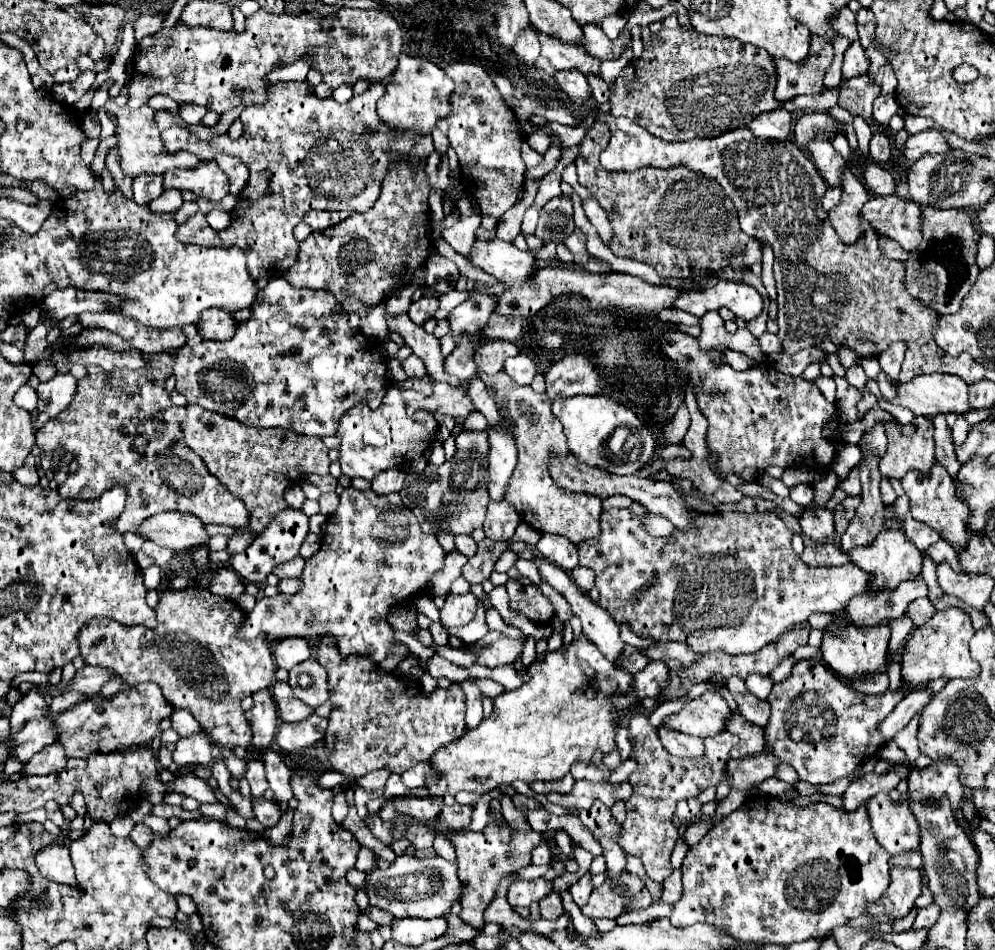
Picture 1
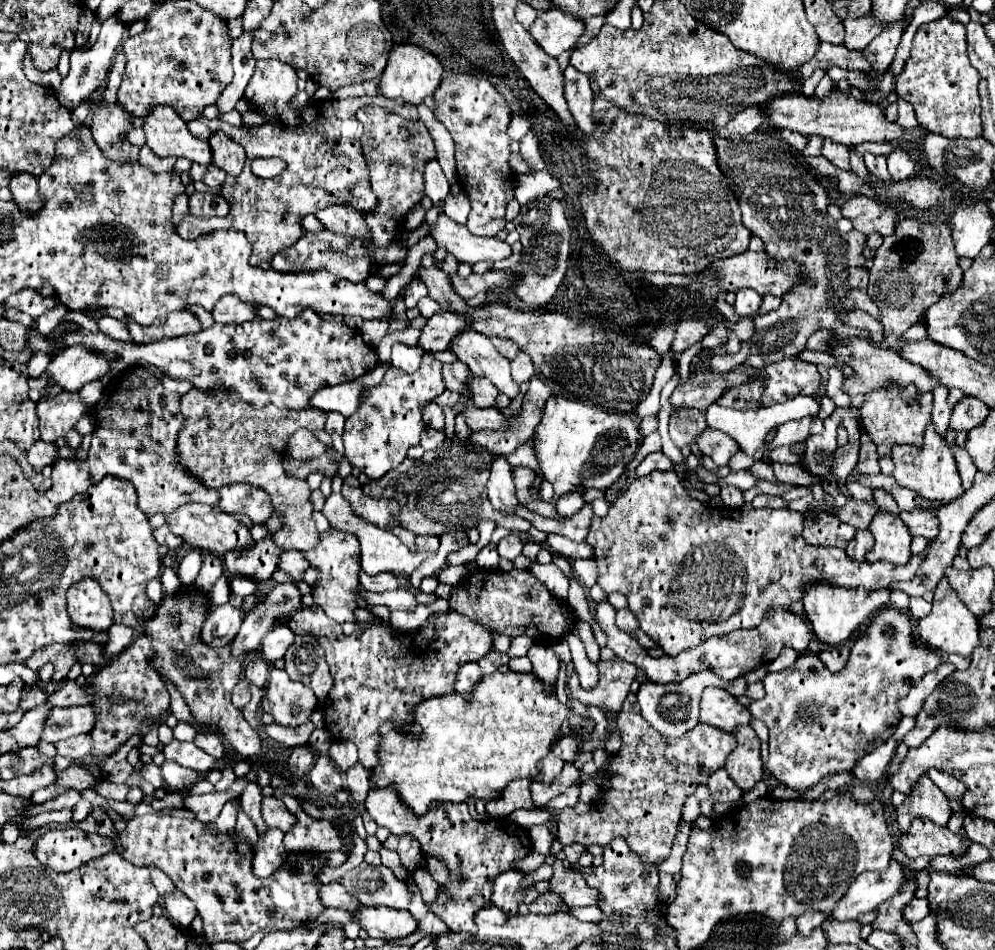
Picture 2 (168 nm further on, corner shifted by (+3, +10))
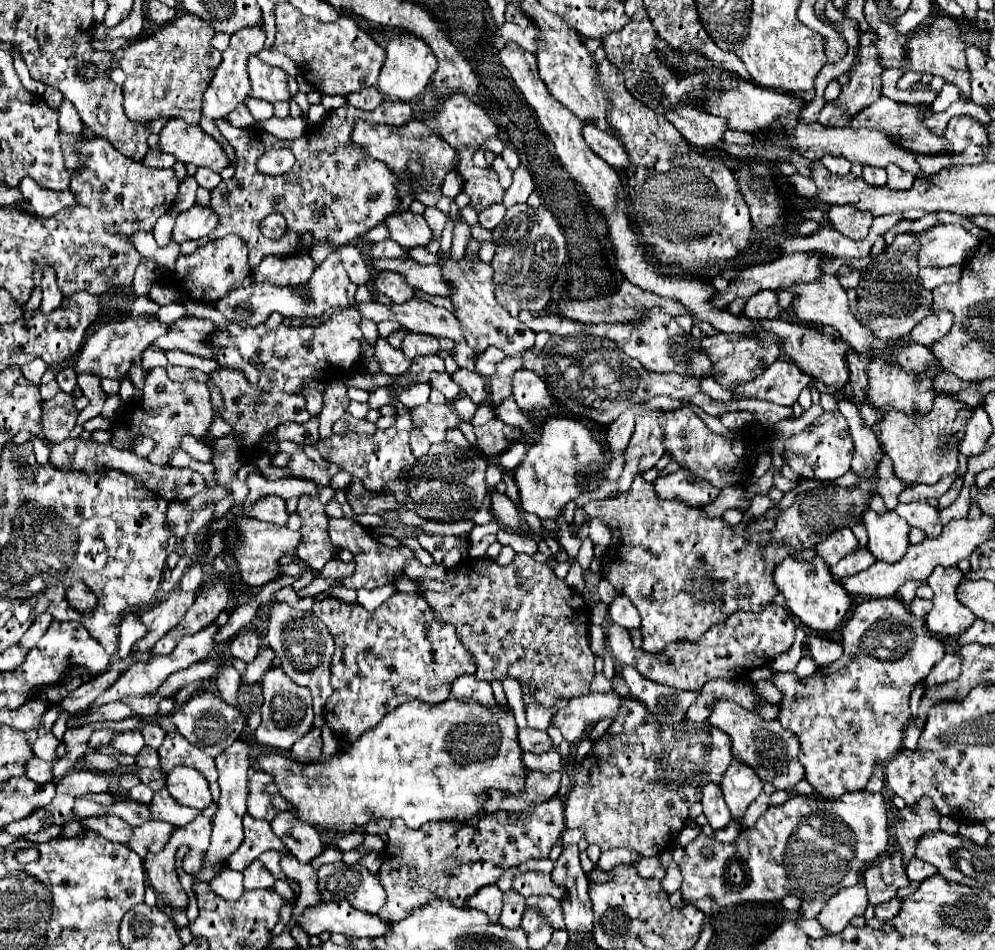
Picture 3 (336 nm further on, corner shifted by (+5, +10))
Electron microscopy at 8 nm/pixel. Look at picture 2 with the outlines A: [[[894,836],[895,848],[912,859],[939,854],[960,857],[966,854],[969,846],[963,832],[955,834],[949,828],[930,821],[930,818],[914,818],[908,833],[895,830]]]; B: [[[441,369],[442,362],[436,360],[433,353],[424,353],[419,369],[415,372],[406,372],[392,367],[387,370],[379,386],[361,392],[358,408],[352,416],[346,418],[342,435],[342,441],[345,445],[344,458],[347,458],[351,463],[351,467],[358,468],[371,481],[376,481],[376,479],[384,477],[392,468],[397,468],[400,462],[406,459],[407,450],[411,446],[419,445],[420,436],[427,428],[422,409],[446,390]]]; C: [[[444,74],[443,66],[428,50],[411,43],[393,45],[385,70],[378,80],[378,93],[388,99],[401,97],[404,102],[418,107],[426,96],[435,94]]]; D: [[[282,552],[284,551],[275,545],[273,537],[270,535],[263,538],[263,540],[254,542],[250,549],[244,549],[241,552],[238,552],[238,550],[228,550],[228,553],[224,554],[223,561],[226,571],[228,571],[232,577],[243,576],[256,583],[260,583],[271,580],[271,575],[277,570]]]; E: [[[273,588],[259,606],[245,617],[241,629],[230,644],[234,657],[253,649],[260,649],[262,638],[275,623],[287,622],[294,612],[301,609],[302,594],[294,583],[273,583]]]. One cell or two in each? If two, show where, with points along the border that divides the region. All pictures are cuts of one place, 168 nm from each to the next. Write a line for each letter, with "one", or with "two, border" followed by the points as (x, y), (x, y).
A: one
B: one
C: one
D: one
E: one

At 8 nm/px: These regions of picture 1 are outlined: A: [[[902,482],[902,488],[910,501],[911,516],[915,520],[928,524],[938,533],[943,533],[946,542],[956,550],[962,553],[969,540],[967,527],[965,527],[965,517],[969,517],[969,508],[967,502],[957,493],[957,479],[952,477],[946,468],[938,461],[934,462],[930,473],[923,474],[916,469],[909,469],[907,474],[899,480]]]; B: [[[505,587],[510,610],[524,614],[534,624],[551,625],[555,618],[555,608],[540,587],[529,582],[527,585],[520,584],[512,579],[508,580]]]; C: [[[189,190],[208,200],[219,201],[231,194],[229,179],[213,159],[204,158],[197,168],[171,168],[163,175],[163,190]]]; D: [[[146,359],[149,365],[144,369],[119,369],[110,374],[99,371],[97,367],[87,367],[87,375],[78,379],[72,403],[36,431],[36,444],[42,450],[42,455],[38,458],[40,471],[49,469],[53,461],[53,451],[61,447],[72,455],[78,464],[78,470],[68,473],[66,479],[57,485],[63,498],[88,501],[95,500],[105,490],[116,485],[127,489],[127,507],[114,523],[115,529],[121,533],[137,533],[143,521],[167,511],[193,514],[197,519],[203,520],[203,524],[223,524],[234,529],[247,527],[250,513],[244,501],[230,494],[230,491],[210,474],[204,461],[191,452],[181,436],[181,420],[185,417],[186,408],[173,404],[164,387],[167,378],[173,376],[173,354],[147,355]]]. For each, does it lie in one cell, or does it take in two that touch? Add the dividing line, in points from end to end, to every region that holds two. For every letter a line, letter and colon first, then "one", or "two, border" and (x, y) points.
A: one
B: one
C: one
D: one

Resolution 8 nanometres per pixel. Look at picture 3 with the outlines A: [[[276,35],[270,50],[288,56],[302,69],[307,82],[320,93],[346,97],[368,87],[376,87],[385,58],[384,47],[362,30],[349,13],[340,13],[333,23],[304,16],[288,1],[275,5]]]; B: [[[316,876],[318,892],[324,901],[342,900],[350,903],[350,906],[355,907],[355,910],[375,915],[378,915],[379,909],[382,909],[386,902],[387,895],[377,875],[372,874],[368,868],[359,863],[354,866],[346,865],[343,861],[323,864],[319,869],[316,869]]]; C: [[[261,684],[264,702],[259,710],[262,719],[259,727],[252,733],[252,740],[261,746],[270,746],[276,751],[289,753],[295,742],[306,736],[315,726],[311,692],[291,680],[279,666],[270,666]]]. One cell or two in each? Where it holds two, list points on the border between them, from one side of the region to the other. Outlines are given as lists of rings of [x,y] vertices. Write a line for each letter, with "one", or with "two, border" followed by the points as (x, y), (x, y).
A: one
B: one
C: one

